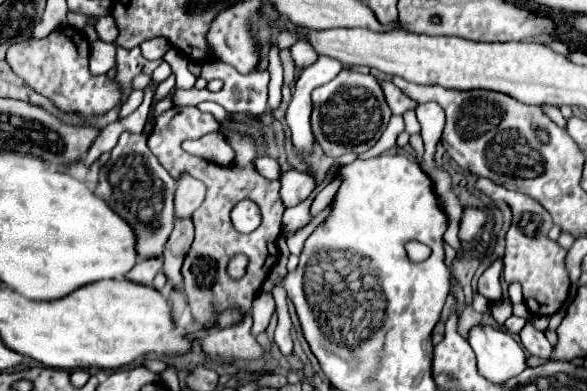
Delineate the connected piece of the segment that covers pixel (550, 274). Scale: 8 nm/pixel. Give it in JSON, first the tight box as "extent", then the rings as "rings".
{"extent":[475,178,571,316],"rings":[[[479,178],[475,186],[489,194],[493,200],[503,198],[513,210],[513,222],[507,232],[507,250],[503,258],[505,280],[517,280],[523,286],[523,300],[533,316],[553,316],[567,300],[567,290],[571,288],[571,282],[565,266],[567,250],[549,238],[549,230],[553,226],[551,214],[535,198],[521,192],[511,192],[487,178]]]}

